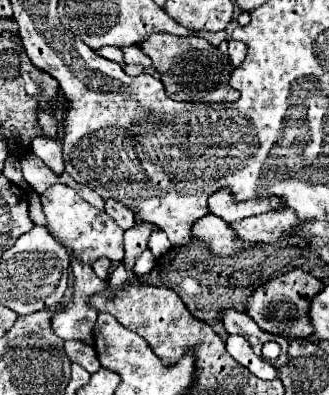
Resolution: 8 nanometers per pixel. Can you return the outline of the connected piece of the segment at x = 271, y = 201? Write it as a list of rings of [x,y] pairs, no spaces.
[[[221,188],[215,194],[209,196],[209,212],[223,218],[225,222],[237,222],[249,216],[257,216],[269,210],[277,210],[283,206],[283,200],[279,196],[267,196],[267,198],[253,198],[245,202],[237,202],[231,194],[231,190]]]

